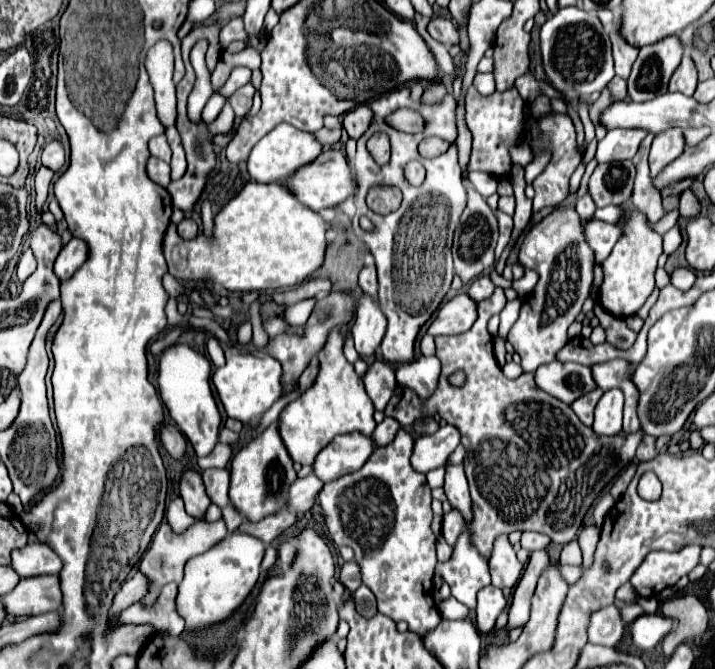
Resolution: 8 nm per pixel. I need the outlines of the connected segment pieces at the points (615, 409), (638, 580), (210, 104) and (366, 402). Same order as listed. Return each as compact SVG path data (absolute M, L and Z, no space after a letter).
M621 389L605 391L595 407L593 431L597 435L615 435L621 431L623 421L624 394Z
M689 545L675 553L653 551L633 573L631 585L641 597L655 597L665 587L673 587L683 575L689 575L699 565L699 555L699 545Z
M215 91L203 109L202 120L206 123L214 121L223 108L225 100L225 97Z
M335 329L331 331L325 347L319 351L321 365L315 383L307 391L303 391L295 401L291 401L279 415L279 435L295 463L313 465L315 455L319 455L319 451L327 447L327 443L331 443L331 439L337 435L353 431L371 435L375 431L375 407L365 393L363 379L357 377L353 365L345 361L341 349L343 335Z

